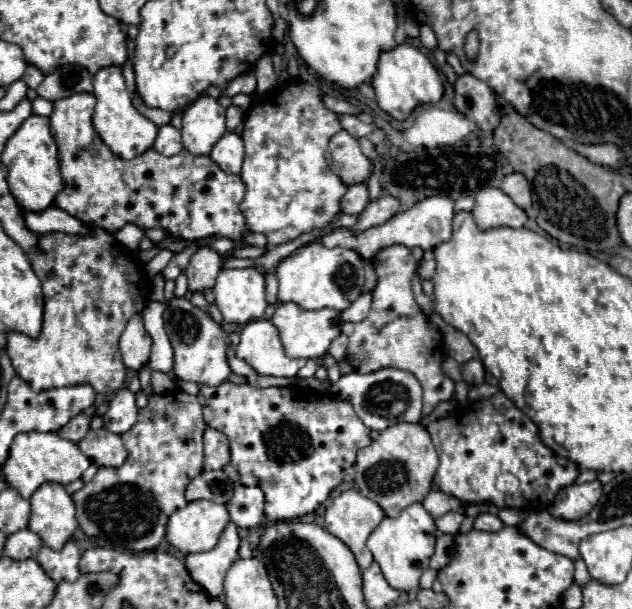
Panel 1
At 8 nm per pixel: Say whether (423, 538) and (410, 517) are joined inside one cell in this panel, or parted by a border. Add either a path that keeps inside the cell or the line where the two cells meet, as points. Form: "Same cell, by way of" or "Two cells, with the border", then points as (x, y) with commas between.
Same cell, by way of (406, 536)

